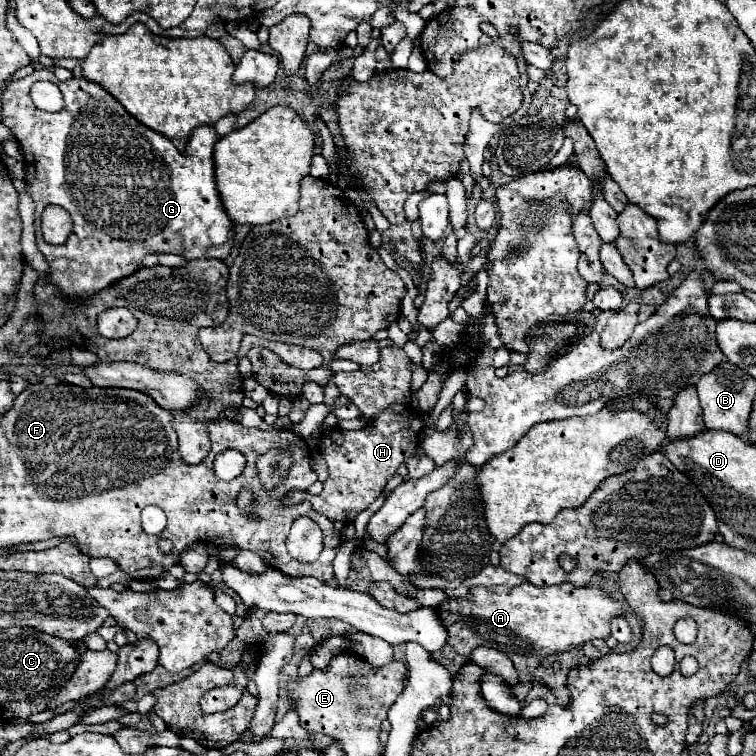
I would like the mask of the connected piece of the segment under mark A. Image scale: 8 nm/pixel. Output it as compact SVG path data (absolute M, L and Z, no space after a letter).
M532 583L518 587L470 587L466 597L448 597L434 611L448 629L448 645L454 647L456 653L472 653L476 645L486 645L512 659L520 677L520 681L512 685L512 693L520 703L524 703L532 687L534 671L546 655L568 651L596 637L606 639L610 635L610 619L622 615L622 607L602 589L574 587L572 583L550 587L536 587Z

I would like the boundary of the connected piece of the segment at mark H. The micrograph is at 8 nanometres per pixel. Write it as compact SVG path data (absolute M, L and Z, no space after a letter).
M394 403L386 411L382 411L372 423L358 431L332 429L330 435L320 437L320 455L328 465L328 479L324 481L324 489L320 495L310 495L308 491L290 491L282 505L296 505L302 501L310 501L312 507L326 515L332 521L354 521L354 517L368 509L382 493L388 479L392 479L402 463L414 455L418 445L418 433L422 429L420 415L404 403Z

